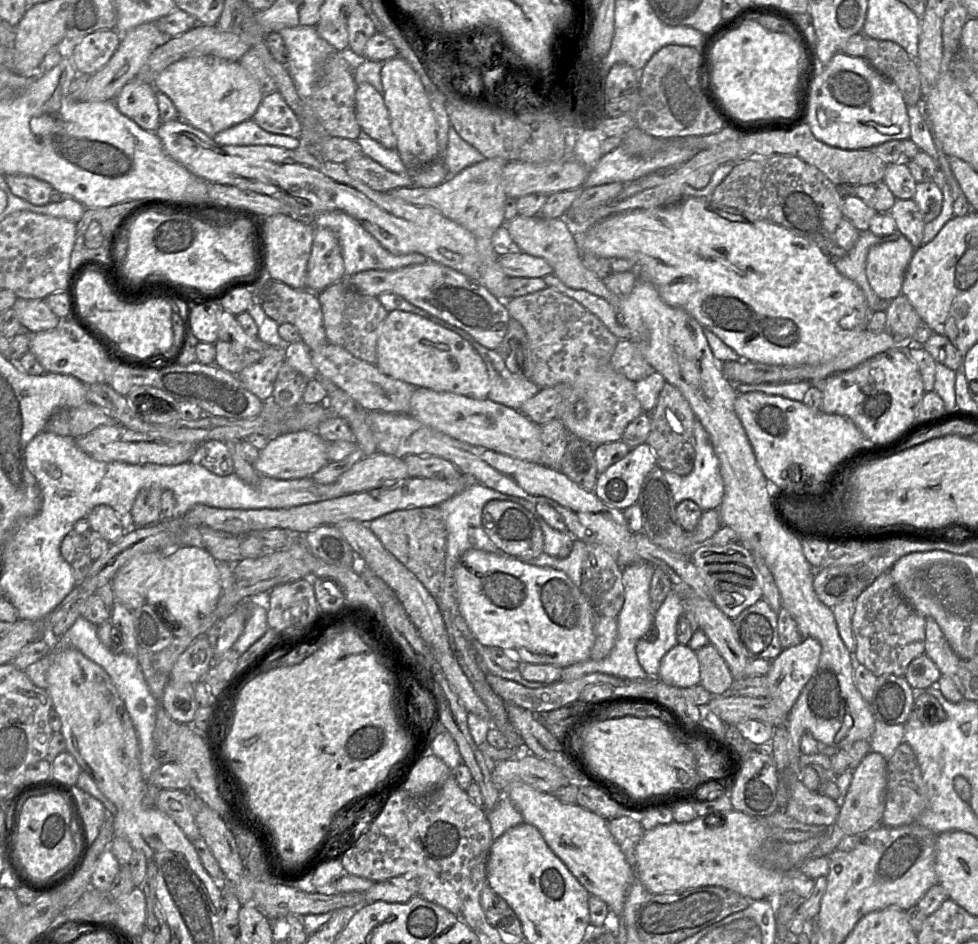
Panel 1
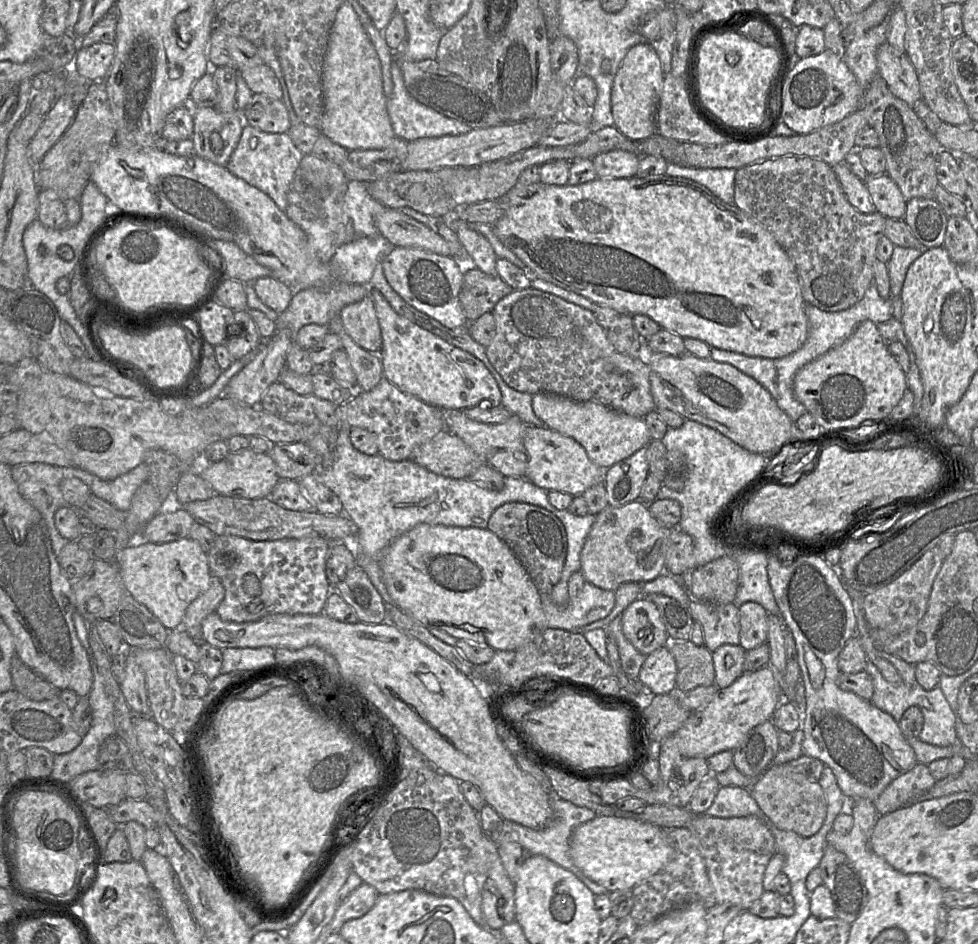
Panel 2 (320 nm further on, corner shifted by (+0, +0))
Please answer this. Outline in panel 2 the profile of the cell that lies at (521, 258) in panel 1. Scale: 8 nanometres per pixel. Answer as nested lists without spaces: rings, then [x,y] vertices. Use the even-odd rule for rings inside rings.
[[[385,207],[376,216],[376,226],[395,247],[419,248],[452,257],[452,251],[442,236],[401,210]]]

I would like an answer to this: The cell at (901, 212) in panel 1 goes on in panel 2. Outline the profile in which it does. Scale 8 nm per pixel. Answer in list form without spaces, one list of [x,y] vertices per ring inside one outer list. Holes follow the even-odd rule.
[[[887,173],[869,175],[864,182],[877,212],[886,218],[903,219],[907,201]]]

